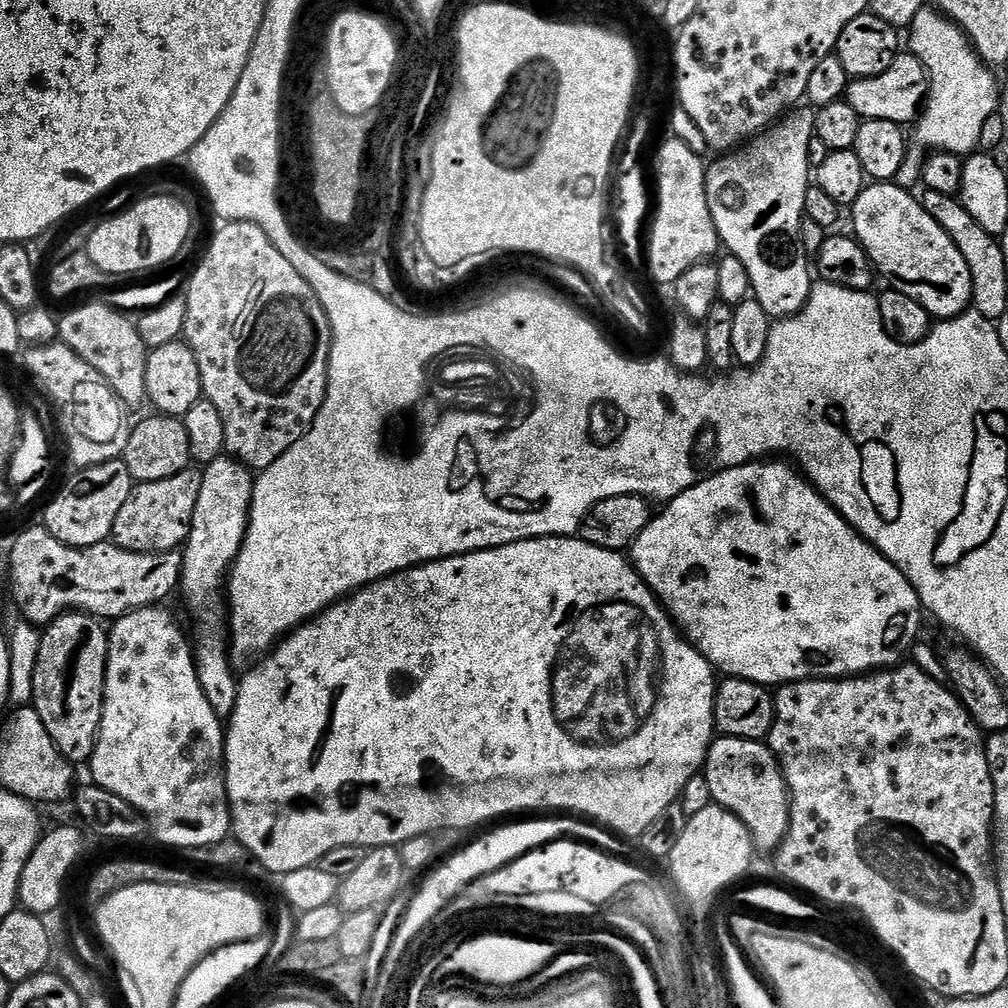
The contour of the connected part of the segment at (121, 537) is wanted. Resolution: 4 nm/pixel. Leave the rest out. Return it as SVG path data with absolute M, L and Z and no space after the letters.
M189 470L162 482L136 484L126 498L118 518L114 518L111 543L131 552L175 552L188 539L194 518L194 502L198 502L200 472Z

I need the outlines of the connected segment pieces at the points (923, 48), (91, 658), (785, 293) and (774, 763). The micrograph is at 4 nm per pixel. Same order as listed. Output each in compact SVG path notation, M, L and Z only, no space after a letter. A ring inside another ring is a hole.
M931 6L924 7L910 25L911 32L910 51L928 71L929 86L922 115L914 124L915 146L909 147L908 157L895 178L895 183L906 189L921 183L920 169L926 152L920 148L928 148L929 153L952 152L961 158L973 155L980 148L982 125L986 123L986 118L997 115L1002 95L1001 89L996 89L997 73L976 55L967 34L944 13ZM916 144L920 148L916 148Z
M63 612L43 629L34 664L31 707L36 709L46 734L69 764L87 765L96 748L104 709L104 683L108 661L105 625L87 612Z
M808 106L797 107L763 132L753 136L743 146L721 155L713 164L709 163L704 174L706 198L721 245L731 255L736 256L742 266L746 266L754 299L773 321L784 320L787 316L801 312L812 293L814 272L801 247L800 226L805 219L806 190L810 187L810 138L815 134L815 111Z
M720 736L708 746L702 775L710 786L713 801L733 812L746 826L757 853L775 853L785 831L790 797L780 762L767 743Z

